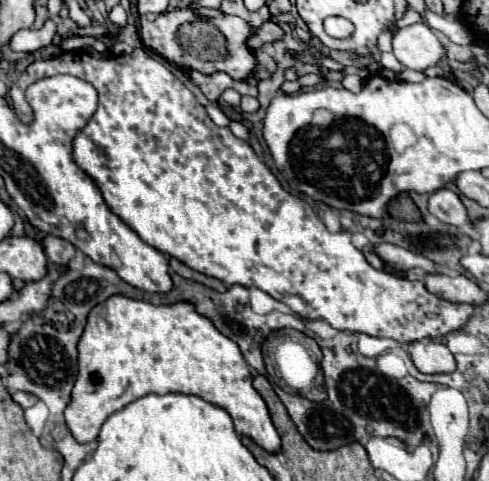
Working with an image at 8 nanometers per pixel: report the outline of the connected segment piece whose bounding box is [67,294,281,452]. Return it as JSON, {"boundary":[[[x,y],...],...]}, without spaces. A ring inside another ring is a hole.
{"boundary":[[[113,294],[107,302],[101,302],[87,316],[87,326],[77,344],[79,350],[79,372],[71,392],[71,402],[67,406],[67,426],[73,438],[81,444],[87,444],[99,436],[103,422],[117,410],[125,408],[129,402],[145,396],[145,394],[169,394],[169,392],[185,392],[201,396],[203,400],[221,406],[233,418],[237,434],[245,434],[253,438],[267,452],[277,452],[281,448],[281,438],[271,422],[267,404],[261,394],[251,384],[249,366],[235,342],[215,330],[209,318],[203,318],[191,306],[191,302],[183,300],[177,304],[155,306],[143,300],[133,300],[121,294]]]}

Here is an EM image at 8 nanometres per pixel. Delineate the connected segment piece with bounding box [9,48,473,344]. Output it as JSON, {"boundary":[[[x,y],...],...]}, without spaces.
{"boundary":[[[135,48],[131,54],[127,56],[115,56],[115,58],[95,58],[95,56],[89,56],[89,52],[63,52],[55,58],[49,58],[49,60],[39,60],[39,62],[33,62],[21,76],[19,80],[13,82],[9,94],[11,94],[11,100],[13,100],[13,108],[15,108],[15,114],[21,118],[21,121],[25,124],[30,124],[33,120],[33,110],[31,106],[27,104],[27,100],[23,98],[23,92],[27,90],[29,84],[38,81],[42,78],[49,78],[49,76],[57,76],[57,74],[69,74],[69,76],[77,76],[77,78],[83,78],[85,82],[93,84],[95,90],[99,92],[99,106],[97,106],[97,112],[93,114],[93,118],[87,122],[87,126],[77,134],[75,142],[73,142],[73,160],[77,162],[77,166],[81,170],[85,170],[93,180],[95,184],[99,186],[99,190],[103,192],[103,198],[107,202],[107,206],[123,220],[127,222],[149,246],[157,248],[159,252],[165,252],[167,256],[173,256],[177,260],[181,260],[183,264],[191,266],[193,270],[197,272],[203,272],[207,276],[213,276],[213,278],[219,278],[227,284],[241,284],[241,286],[257,286],[259,290],[267,292],[269,296],[273,296],[275,300],[287,304],[295,314],[299,314],[301,318],[309,318],[309,320],[325,320],[327,324],[331,324],[335,330],[341,330],[341,332],[353,332],[353,334],[367,334],[367,336],[377,336],[377,338],[391,338],[391,340],[397,340],[397,342],[415,342],[415,340],[425,340],[425,338],[439,338],[439,336],[445,336],[453,330],[459,330],[467,324],[467,320],[473,316],[473,306],[471,304],[453,304],[453,302],[447,302],[435,294],[431,294],[425,284],[421,280],[407,280],[407,278],[401,278],[397,274],[391,274],[387,270],[375,270],[363,256],[361,250],[357,250],[351,242],[351,232],[347,230],[341,230],[341,232],[329,232],[325,228],[325,224],[319,220],[319,216],[315,214],[315,210],[305,202],[301,200],[299,196],[293,196],[291,192],[287,192],[281,182],[277,180],[277,176],[265,166],[265,162],[253,152],[253,148],[245,142],[245,140],[239,140],[237,136],[233,136],[233,132],[229,128],[217,128],[213,124],[213,120],[209,118],[209,114],[205,112],[205,108],[195,100],[193,92],[181,82],[177,80],[161,62],[157,62],[155,58],[151,58],[149,54],[145,54],[143,48]]]}

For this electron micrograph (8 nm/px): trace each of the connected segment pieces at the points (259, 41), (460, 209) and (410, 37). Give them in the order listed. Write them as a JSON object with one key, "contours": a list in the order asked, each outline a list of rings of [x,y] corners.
{"contours":[[[[267,22],[263,24],[261,28],[257,28],[257,32],[247,40],[247,46],[253,48],[253,50],[261,50],[265,44],[271,44],[271,42],[277,42],[285,36],[283,28],[275,22]]],[[[441,188],[429,198],[429,212],[441,222],[453,226],[465,226],[469,222],[467,208],[463,206],[459,196],[447,188]]],[[[419,22],[397,30],[393,36],[393,54],[405,68],[427,70],[439,66],[447,56],[447,50],[435,32],[425,22]]]]}

